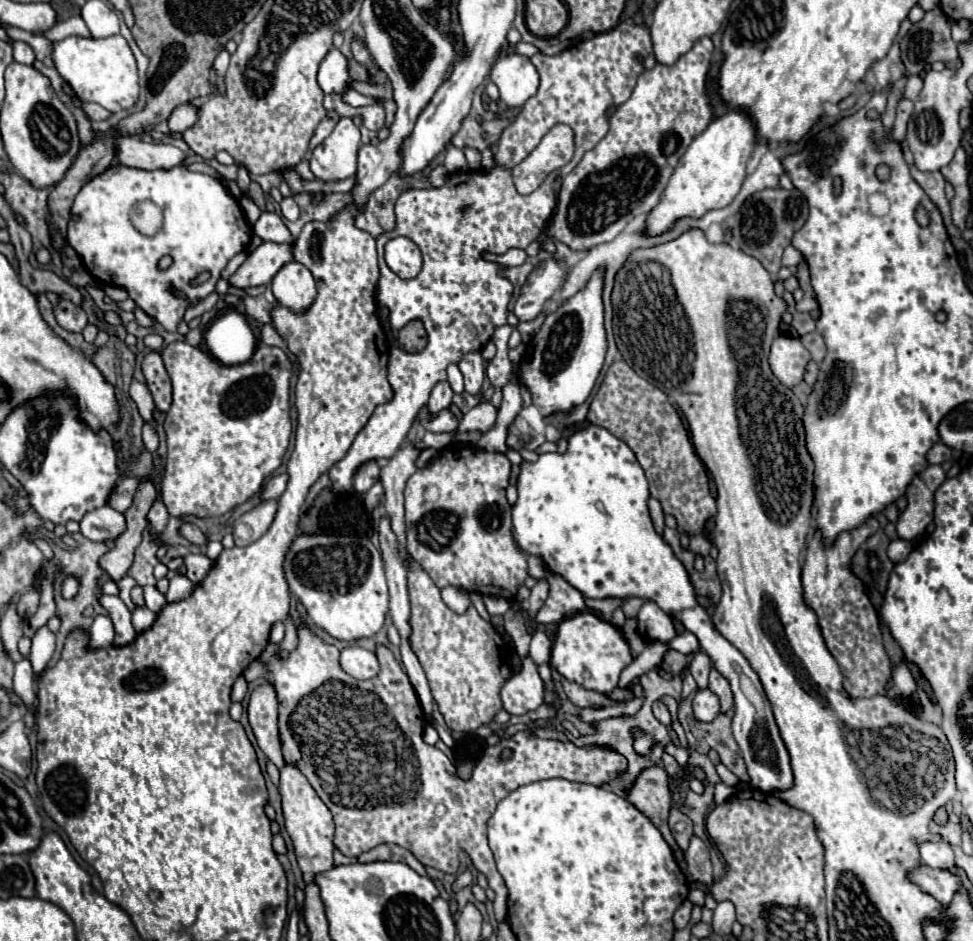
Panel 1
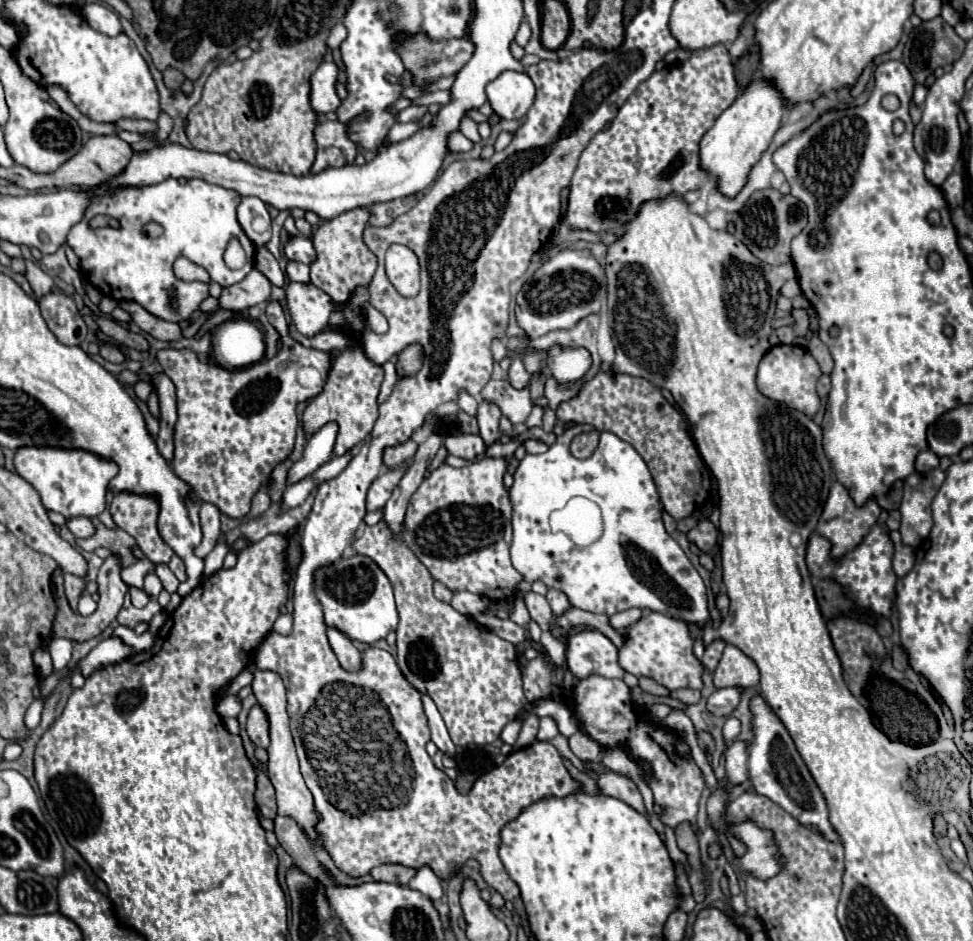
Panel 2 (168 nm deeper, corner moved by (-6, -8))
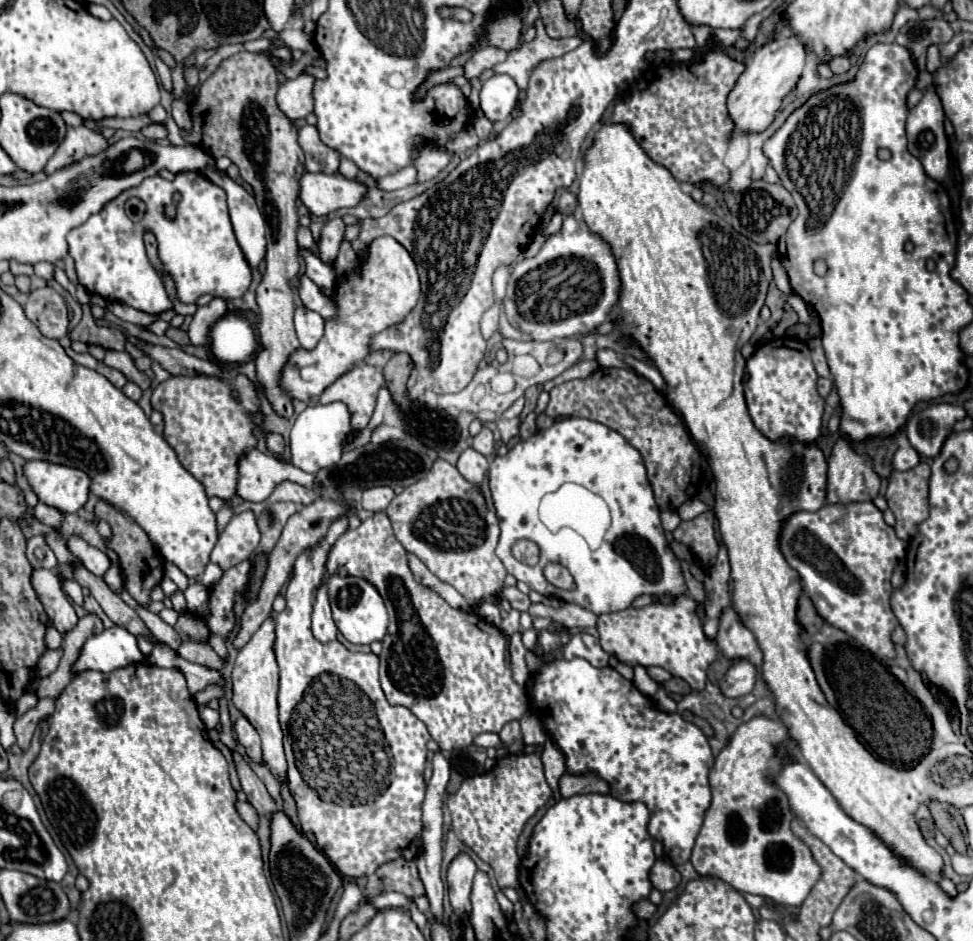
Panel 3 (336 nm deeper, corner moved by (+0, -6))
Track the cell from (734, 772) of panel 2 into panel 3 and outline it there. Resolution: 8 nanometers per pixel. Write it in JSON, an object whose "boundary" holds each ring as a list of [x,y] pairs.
{"boundary":[[[757,715],[735,731],[729,745],[717,755],[715,767],[709,773],[713,801],[695,839],[691,865],[699,875],[719,877],[737,891],[759,895],[783,907],[799,907],[807,899],[813,885],[819,881],[821,867],[819,863],[815,863],[811,849],[793,835],[791,821],[795,819],[795,813],[789,807],[787,795],[771,781],[781,771],[785,759],[797,761],[797,741],[789,735],[783,721]]]}

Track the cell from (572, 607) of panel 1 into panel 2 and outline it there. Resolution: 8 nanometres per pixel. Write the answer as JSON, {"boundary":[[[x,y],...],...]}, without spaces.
{"boundary":[[[549,589],[549,593],[547,593],[545,597],[547,597],[547,601],[549,601],[555,617],[561,617],[561,615],[571,607],[569,599],[565,597],[565,593],[561,593],[561,591],[557,591],[557,589]]]}

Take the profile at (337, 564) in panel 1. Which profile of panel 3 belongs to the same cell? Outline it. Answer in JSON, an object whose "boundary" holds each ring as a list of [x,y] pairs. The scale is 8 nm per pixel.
{"boundary":[[[333,575],[327,581],[329,585],[329,601],[333,609],[333,619],[341,635],[353,645],[371,645],[373,641],[383,641],[389,625],[389,615],[385,603],[377,589],[359,577],[339,577]]]}

